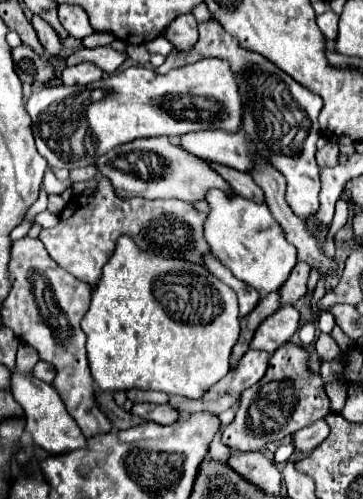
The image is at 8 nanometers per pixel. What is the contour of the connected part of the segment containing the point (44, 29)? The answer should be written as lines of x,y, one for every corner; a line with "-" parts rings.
33,17
33,27
35,27
35,31
37,31
37,37
39,37
39,41
41,41
41,45
45,47
45,51
49,53
49,55
57,55
59,51
61,51
61,39
59,39
59,35
53,31
53,27
49,25
49,23
45,23
41,17

